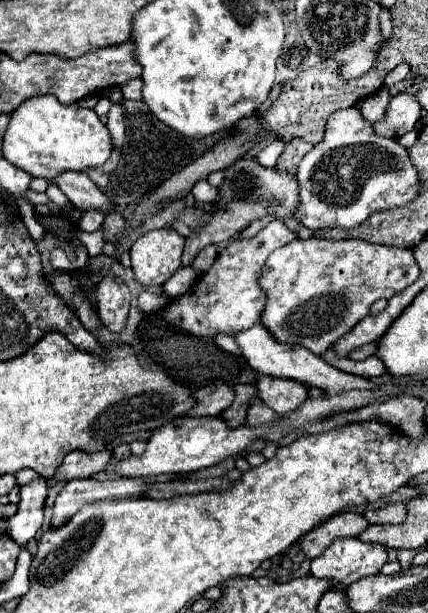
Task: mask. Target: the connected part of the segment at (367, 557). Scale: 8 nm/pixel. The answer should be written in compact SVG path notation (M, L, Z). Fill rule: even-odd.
M337 538L319 558L311 560L315 578L333 578L335 590L343 590L359 578L375 576L387 562L387 550L377 542Z

